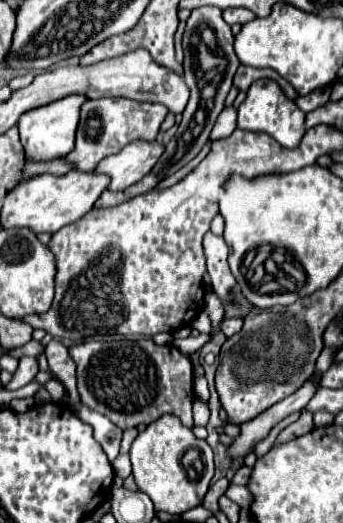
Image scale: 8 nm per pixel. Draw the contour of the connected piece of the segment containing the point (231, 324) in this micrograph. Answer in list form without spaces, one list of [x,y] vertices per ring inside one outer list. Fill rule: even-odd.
[[[230,317],[222,323],[222,331],[226,333],[226,337],[232,337],[234,333],[238,333],[242,329],[242,317]]]

